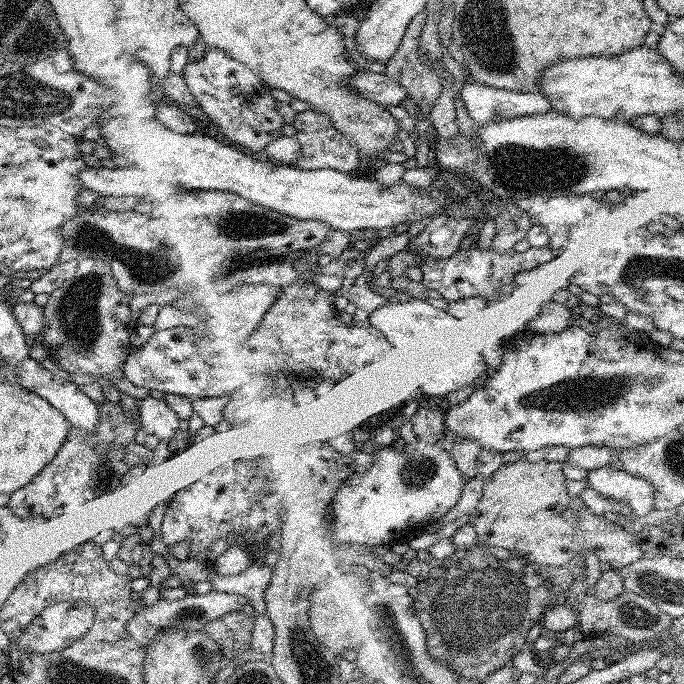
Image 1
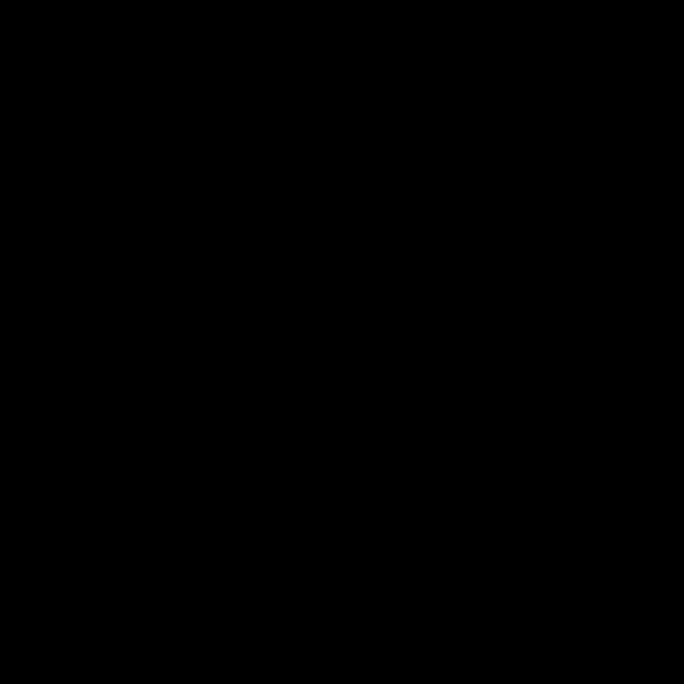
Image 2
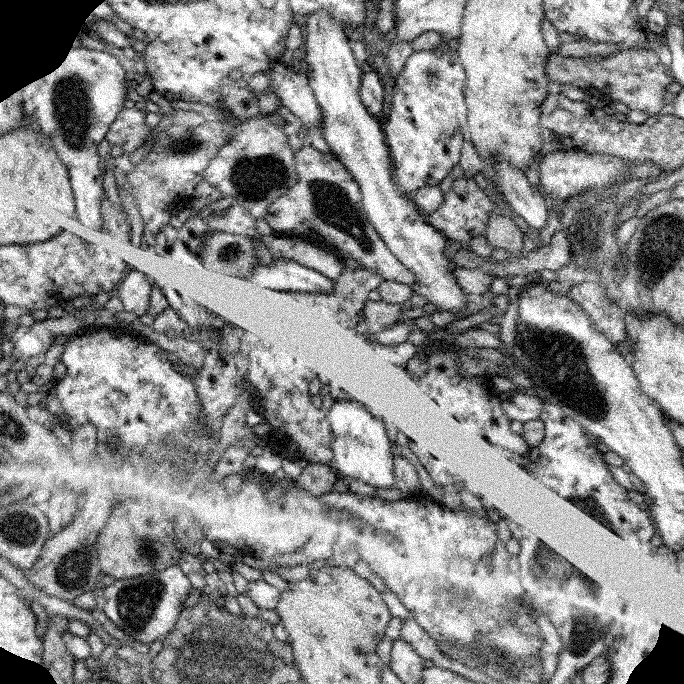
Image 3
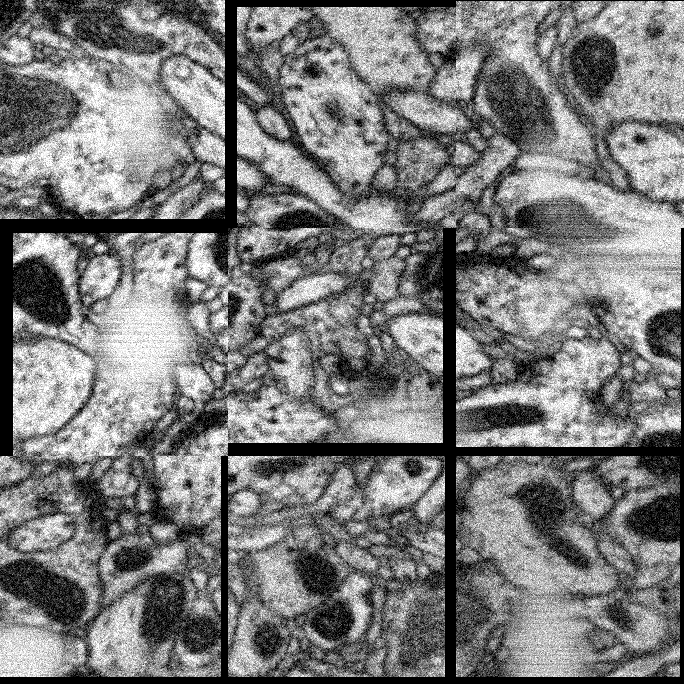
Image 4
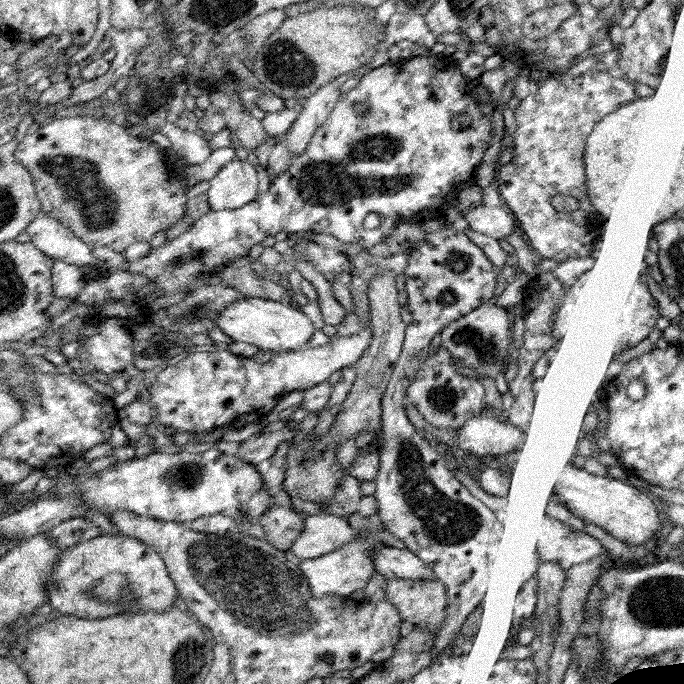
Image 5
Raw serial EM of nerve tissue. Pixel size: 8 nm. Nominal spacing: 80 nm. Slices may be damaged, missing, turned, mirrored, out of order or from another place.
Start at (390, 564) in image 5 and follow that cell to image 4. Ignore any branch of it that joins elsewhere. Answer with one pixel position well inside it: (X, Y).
(426, 112)

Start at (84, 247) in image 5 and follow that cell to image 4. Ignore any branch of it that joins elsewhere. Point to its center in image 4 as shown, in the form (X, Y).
(592, 499)

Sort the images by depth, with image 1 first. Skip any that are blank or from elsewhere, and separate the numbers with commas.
1, 3, 4, 5

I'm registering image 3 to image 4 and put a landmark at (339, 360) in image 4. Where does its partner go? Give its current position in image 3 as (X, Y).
(269, 398)

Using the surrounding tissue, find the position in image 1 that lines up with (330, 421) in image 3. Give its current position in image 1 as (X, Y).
(372, 329)

